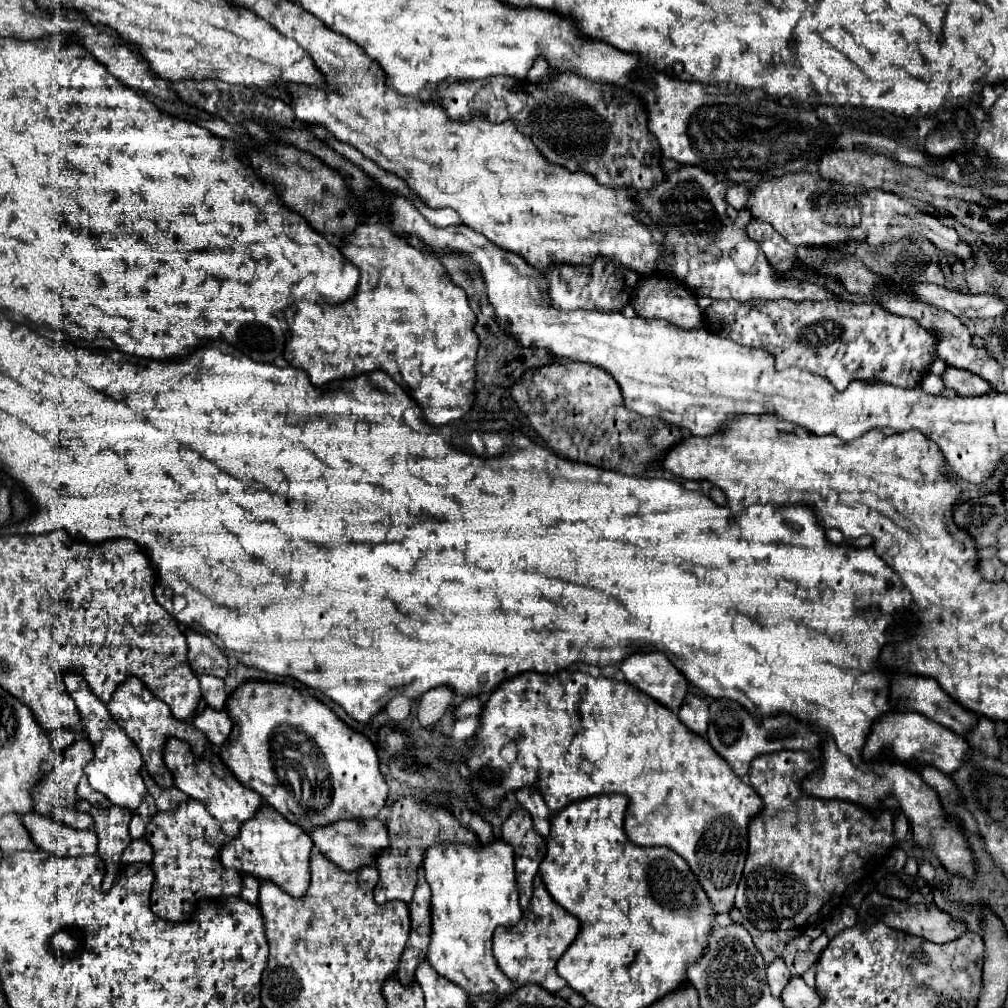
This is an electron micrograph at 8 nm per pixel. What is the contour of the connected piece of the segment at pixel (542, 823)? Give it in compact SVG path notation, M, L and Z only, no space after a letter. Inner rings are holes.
M519 788L519 792L513 792L517 802L531 814L533 818L533 826L535 830L547 838L549 836L549 818L551 818L551 812L543 800L543 796L539 796L539 790L537 788Z

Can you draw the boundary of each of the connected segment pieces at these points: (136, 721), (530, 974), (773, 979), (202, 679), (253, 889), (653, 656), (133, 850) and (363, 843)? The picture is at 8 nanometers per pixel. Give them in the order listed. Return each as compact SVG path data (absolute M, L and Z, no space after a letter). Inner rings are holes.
M129 676L111 696L111 700L107 702L107 708L113 716L113 720L127 732L127 736L135 742L135 746L139 748L141 752L141 758L143 758L143 764L145 768L149 770L149 774L153 776L153 780L161 786L161 788L171 788L173 786L173 776L171 772L167 770L165 762L163 762L163 746L165 746L165 740L167 736L173 736L173 738L179 738L187 744L191 744L191 748L201 754L207 740L205 736L193 728L191 722L183 722L183 720L175 720L171 716L171 708L167 708L167 704L163 704L161 700L155 700L155 696L145 688L145 684L135 678L135 676Z
M537 874L529 910L523 914L519 924L513 928L497 928L495 930L493 956L495 956L501 972L509 980L513 980L515 986L537 984L555 994L567 986L567 982L561 976L557 976L555 964L563 956L563 952L569 948L569 944L575 940L577 932L579 932L579 920L575 920L573 914L569 914L565 908L561 908L551 898L545 884L541 882L541 876Z
M775 958L769 966L767 966L767 982L769 982L769 988L771 988L771 994L773 996L781 996L785 984L789 982L791 978L791 970L787 968L785 960L783 958Z
M199 676L199 684L201 684L201 694L207 706L215 710L223 710L227 702L227 690L223 680L215 680L215 676Z
M243 876L241 896L243 896L243 900L247 900L251 904L257 904L257 898L259 898L259 880L255 880L255 876Z
M641 652L629 656L621 664L621 672L629 684L647 692L647 696L659 700L673 712L679 710L689 688L685 676L677 672L663 652Z
M139 838L139 840L133 840L125 850L123 850L123 856L121 860L125 864L131 864L131 862L151 862L153 858L153 848L147 844L145 838Z
M371 818L371 820L337 820L335 824L325 824L323 828L311 828L309 836L323 856L327 856L337 868L343 868L347 872L353 872L361 866L373 864L377 852L389 846L387 828L377 818Z

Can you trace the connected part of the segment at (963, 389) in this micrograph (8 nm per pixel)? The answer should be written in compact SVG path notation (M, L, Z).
M947 366L947 370L943 372L941 378L945 382L945 388L951 388L961 396L981 396L991 390L983 378L967 372L967 370L961 370L961 368Z

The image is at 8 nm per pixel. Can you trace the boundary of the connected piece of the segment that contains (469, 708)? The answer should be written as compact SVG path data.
M471 696L471 700L461 700L455 706L455 718L463 718L463 716L479 716L483 710L483 700L479 696Z

